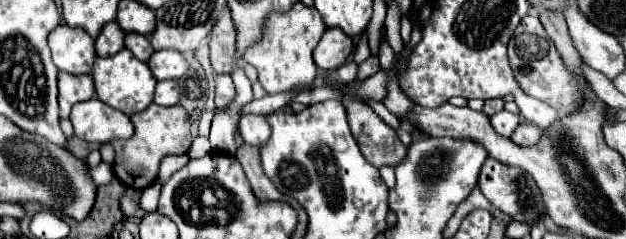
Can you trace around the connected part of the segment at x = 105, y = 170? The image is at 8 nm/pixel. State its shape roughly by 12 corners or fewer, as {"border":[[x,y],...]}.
{"border":[[109,164],[87,166],[91,180],[107,184],[113,180],[113,170]]}

